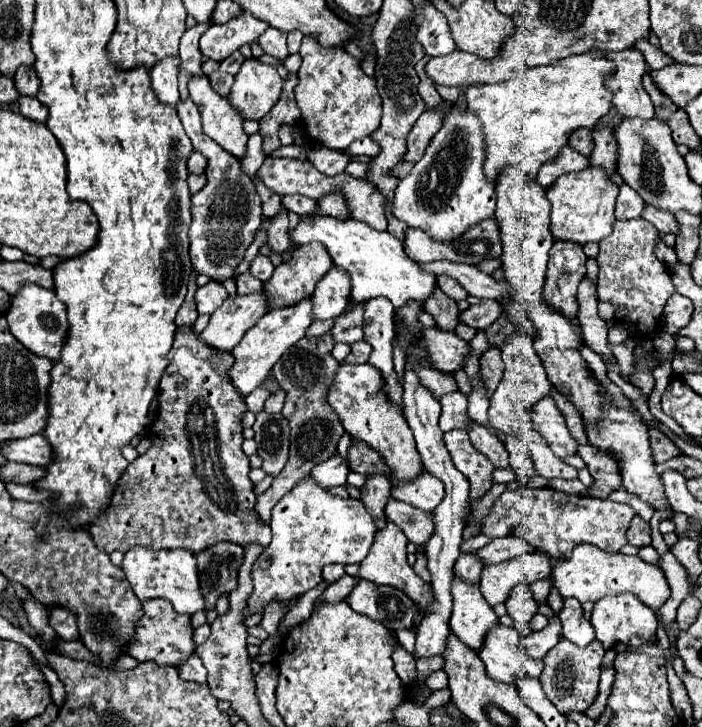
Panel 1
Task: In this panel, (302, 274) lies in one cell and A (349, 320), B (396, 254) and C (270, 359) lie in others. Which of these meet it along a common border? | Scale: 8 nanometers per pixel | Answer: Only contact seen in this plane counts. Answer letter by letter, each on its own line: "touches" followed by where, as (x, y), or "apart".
A: apart
B: touches (322, 246)
C: touches (291, 305)

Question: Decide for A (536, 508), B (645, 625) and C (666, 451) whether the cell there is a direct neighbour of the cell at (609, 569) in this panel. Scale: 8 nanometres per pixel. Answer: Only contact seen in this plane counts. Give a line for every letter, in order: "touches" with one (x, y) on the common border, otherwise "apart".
A: touches (587, 543)
B: touches (630, 594)
C: apart

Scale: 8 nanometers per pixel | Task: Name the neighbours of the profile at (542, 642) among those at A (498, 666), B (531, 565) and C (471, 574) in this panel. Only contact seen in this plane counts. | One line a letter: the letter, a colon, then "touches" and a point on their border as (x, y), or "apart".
A: touches (522, 650)
B: apart
C: apart

